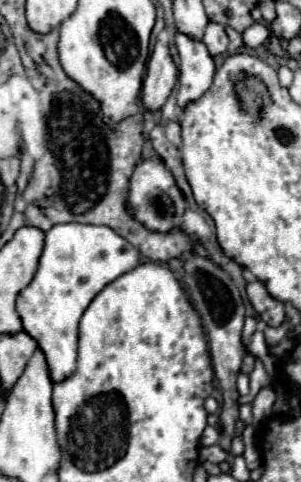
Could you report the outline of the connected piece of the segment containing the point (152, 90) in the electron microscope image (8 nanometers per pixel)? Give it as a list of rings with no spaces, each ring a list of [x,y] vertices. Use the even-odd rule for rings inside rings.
[[[157,40],[143,80],[143,92],[141,92],[143,104],[151,110],[159,110],[165,104],[167,96],[171,94],[175,82],[177,82],[177,66],[171,60],[169,48],[161,40]]]

